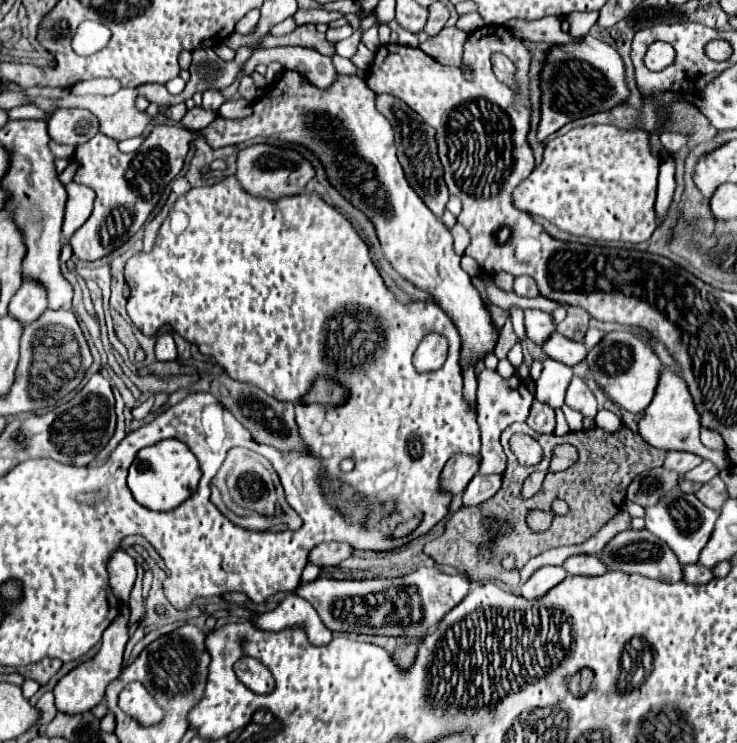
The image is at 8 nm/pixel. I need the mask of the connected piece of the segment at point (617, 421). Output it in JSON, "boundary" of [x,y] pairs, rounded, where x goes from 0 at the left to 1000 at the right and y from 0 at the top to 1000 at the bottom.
{"boundary":[[[824,552],[811,553],[807,561],[809,573],[817,576],[822,581],[834,583],[843,575],[843,564],[833,556]]]}

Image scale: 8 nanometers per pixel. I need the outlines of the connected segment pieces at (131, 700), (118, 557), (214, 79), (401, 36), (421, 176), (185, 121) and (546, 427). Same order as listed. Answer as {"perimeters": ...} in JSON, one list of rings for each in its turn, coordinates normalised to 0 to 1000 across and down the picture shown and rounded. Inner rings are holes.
{"perimeters":[[[[179,918],[166,929],[160,950],[168,961],[182,964],[182,969],[195,977],[214,974],[223,966],[223,956],[206,942],[204,931],[195,929],[190,918]]],[[[160,738],[147,754],[147,775],[152,786],[152,799],[166,808],[166,802],[174,802],[180,791],[186,777],[186,758]]],[[[271,65],[261,70],[258,108],[250,124],[242,129],[242,137],[252,137],[266,124],[277,121],[304,121],[326,102],[326,89],[339,78],[342,65],[326,65],[315,83],[304,83],[290,73],[288,65]]],[[[537,27],[529,28],[526,32],[528,38],[532,42],[536,42],[540,47],[540,58],[547,62],[556,62],[560,65],[566,65],[569,62],[569,55],[566,47],[545,39]]],[[[513,127],[510,129],[510,145],[513,145],[513,151],[518,151],[529,162],[529,167],[537,178],[540,215],[548,226],[554,248],[573,266],[573,272],[586,283],[586,288],[592,293],[600,293],[611,261],[608,261],[608,250],[602,245],[602,229],[600,229],[594,205],[592,205],[589,172],[581,170],[570,153],[564,153],[559,145],[554,145],[554,140],[545,140],[545,135],[532,129],[532,127]]],[[[261,145],[252,151],[252,156],[247,159],[247,170],[255,175],[274,175],[280,172],[288,162],[293,159],[293,153],[288,148],[277,148],[277,145]]],[[[725,538],[719,560],[714,565],[714,571],[725,579],[725,581],[741,581],[741,584],[752,584],[752,571],[754,571],[754,557],[746,546],[733,544],[730,538]]]]}

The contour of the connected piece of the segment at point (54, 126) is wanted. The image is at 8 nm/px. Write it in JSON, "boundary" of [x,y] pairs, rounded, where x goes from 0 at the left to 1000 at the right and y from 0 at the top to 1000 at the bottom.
{"boundary":[[[79,145],[65,159],[65,180],[76,194],[106,197],[133,180],[133,162],[119,148]]]}

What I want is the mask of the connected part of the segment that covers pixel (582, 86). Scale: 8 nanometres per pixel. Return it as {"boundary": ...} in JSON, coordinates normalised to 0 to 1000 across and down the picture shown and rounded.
{"boundary":[[[811,16],[772,19],[768,23],[773,32],[771,43],[779,51],[779,57],[763,59],[763,62],[752,59],[741,73],[741,83],[733,94],[735,153],[733,153],[733,167],[727,178],[733,191],[782,159],[833,145],[852,127],[847,113],[847,86],[839,70],[830,62],[792,46],[792,38],[801,38],[803,30],[809,30],[809,24],[811,24]]]}

